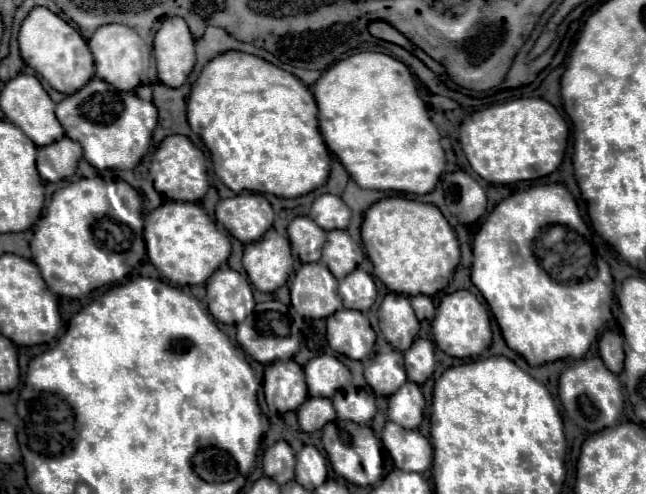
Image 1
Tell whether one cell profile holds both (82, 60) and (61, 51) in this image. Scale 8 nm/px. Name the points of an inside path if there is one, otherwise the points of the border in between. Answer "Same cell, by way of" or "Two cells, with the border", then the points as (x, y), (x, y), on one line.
Same cell, by way of (74, 42)

